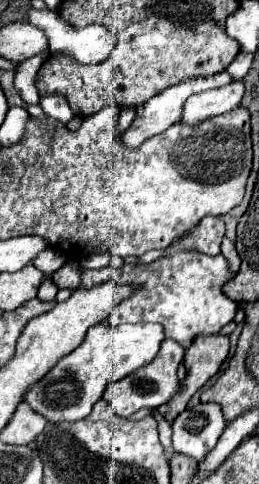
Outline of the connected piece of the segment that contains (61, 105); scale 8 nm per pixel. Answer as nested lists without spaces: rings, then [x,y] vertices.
[[[49,94],[49,96],[41,96],[39,100],[41,108],[45,110],[45,114],[49,114],[51,118],[57,118],[61,120],[63,124],[67,124],[71,118],[73,118],[73,112],[69,108],[69,102],[59,96],[59,94]]]

